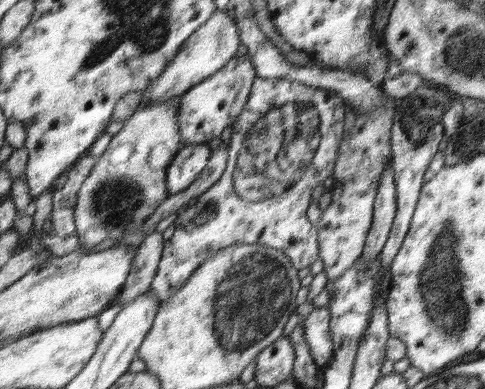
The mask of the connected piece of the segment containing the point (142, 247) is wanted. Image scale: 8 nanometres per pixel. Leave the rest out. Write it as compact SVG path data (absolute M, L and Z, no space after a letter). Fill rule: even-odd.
M157 232L147 234L143 242L135 249L135 259L131 263L131 273L127 277L126 285L119 294L119 301L123 306L133 299L148 292L150 283L156 275L162 253L162 235Z

